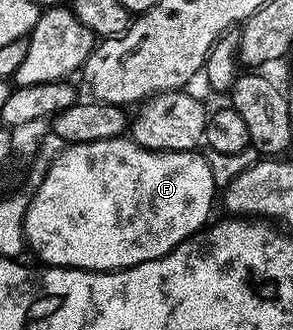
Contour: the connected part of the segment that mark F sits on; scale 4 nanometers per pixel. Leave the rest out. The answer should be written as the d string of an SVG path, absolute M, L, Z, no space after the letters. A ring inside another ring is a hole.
M131 137L107 139L106 141L86 141L68 145L63 153L53 161L46 173L42 185L38 186L33 200L24 214L24 241L25 244L41 260L41 264L49 267L79 267L85 271L122 271L126 267L142 265L146 261L154 261L166 253L170 253L182 241L186 241L209 222L208 214L212 211L212 202L217 202L218 187L212 176L212 167L195 151L151 151L138 145Z

